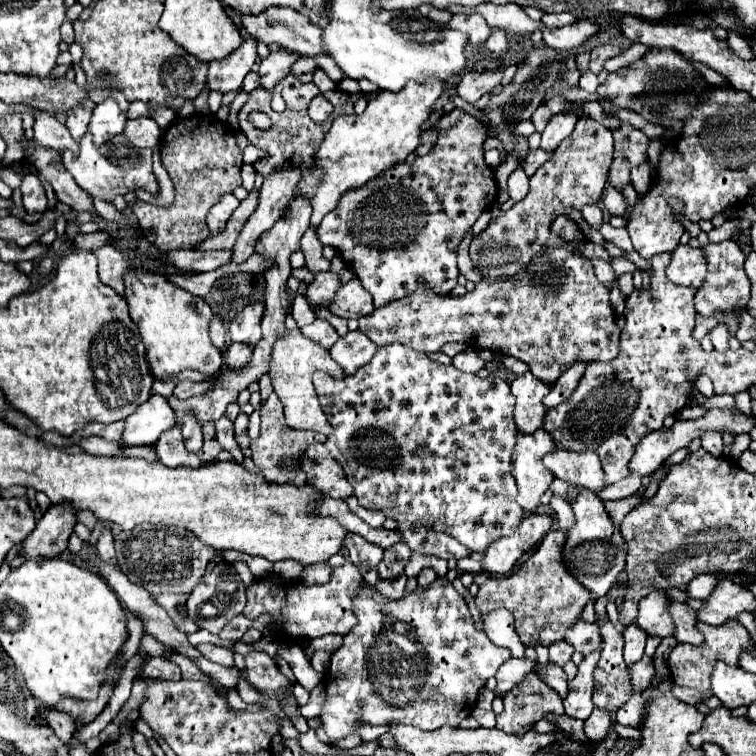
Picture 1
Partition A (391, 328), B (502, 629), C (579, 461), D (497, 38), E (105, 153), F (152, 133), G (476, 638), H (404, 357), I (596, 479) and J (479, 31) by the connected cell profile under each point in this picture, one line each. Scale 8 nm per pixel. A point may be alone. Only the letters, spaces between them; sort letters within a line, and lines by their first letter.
A
B
C I
D
E
F
G
H
J

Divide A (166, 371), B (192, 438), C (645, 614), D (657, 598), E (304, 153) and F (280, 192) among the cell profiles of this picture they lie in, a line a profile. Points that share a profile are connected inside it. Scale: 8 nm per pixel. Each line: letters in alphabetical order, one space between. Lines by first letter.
A
B
C D
E
F

